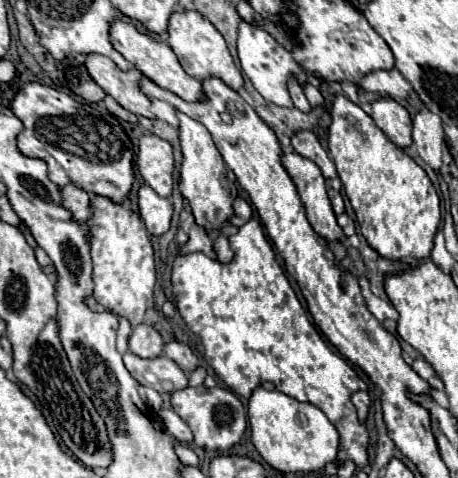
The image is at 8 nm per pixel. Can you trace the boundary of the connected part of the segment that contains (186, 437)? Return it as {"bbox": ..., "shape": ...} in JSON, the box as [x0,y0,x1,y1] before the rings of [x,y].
{"bbox":[158,410,192,444],"shape":[[[158,410],[158,416],[162,418],[164,430],[170,432],[174,438],[178,438],[182,444],[192,444],[192,432],[190,428],[182,422],[182,418],[174,410]]]}

